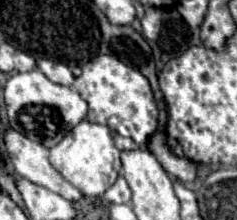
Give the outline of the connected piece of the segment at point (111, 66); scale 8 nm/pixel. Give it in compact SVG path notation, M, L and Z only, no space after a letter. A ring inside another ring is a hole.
M95 56L93 60L89 60L83 66L81 76L75 78L75 88L89 104L89 122L107 124L117 134L133 138L139 146L145 146L149 136L157 130L159 108L155 104L149 80L139 70L123 64L119 58Z

